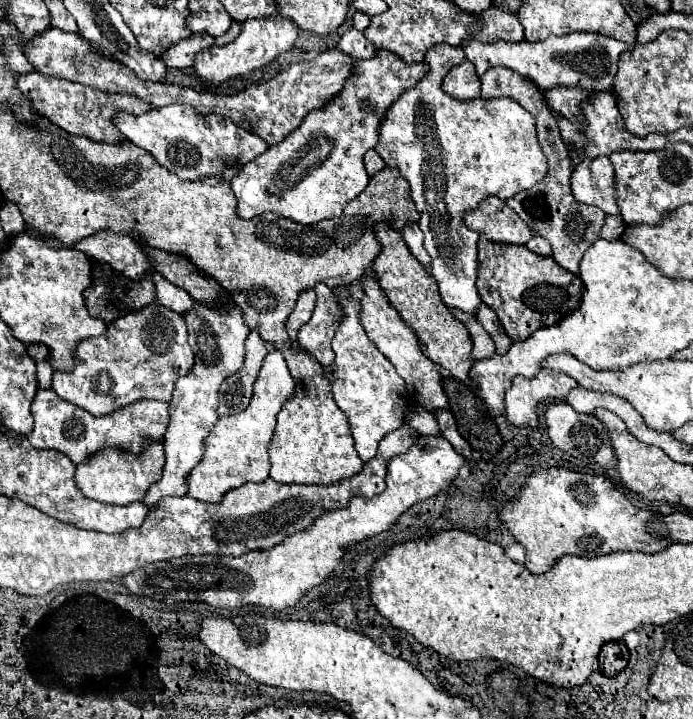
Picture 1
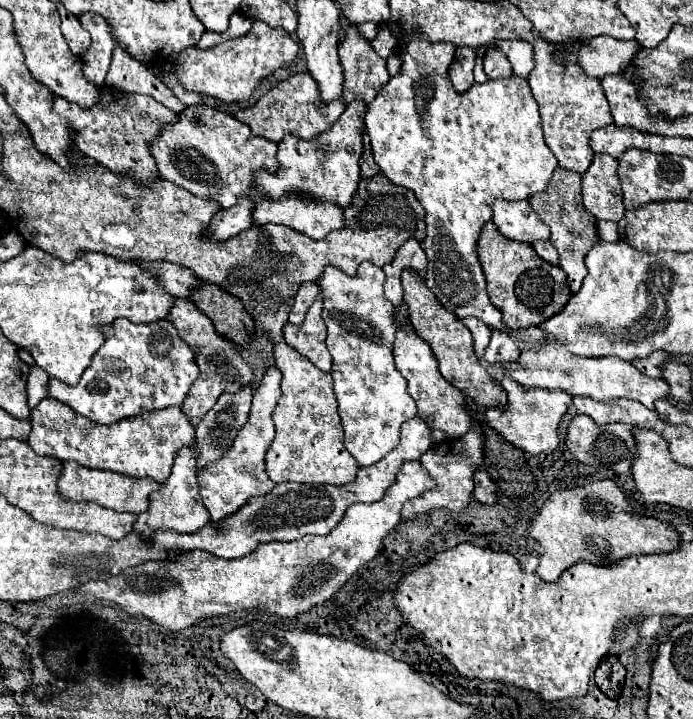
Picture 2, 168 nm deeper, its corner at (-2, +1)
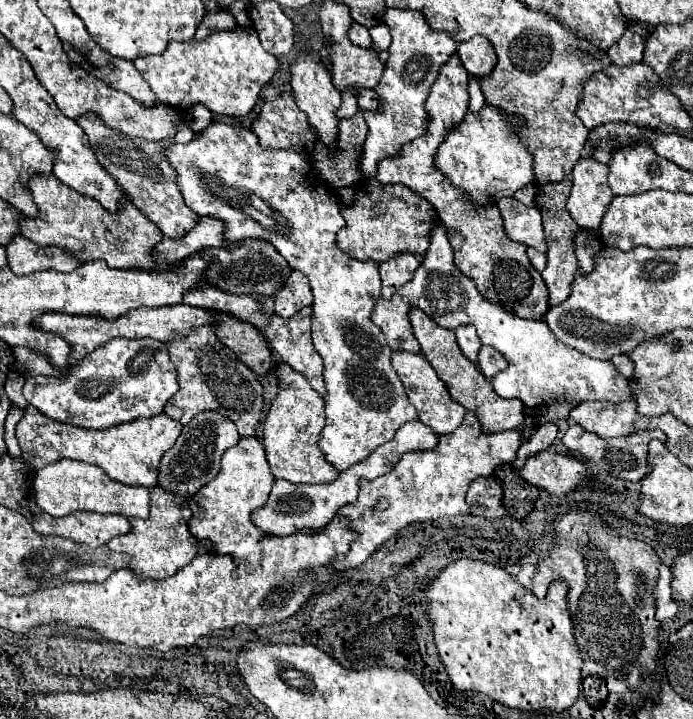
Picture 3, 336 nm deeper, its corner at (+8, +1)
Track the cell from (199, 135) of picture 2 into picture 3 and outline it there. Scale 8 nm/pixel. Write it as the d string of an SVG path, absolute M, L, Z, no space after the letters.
M213 122L209 128L199 132L189 144L173 144L165 154L177 170L177 184L185 204L199 216L221 220L225 226L225 240L265 240L287 260L293 270L299 270L309 278L313 288L313 346L325 362L323 376L327 386L327 422L319 438L319 448L325 460L337 472L343 472L367 458L377 446L389 442L405 422L417 420L417 410L407 400L403 384L391 368L391 350L385 342L385 336L379 326L371 322L371 310L381 296L381 278L377 266L371 260L355 260L337 246L337 232L345 226L345 220L339 212L337 196L317 180L313 166L297 152L261 148L251 130L219 122Z

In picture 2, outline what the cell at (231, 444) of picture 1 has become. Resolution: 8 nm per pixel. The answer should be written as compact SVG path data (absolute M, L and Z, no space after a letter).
M269 366L265 370L255 394L253 394L253 404L251 404L247 426L243 426L243 430L239 430L239 436L233 438L233 444L227 448L227 452L223 452L223 456L215 464L203 466L197 474L201 500L211 514L213 526L217 526L217 528L225 516L229 516L237 508L241 508L251 496L263 496L263 494L271 492L271 488L275 486L275 482L269 480L269 476L265 474L265 452L275 438L275 424L273 424L271 414L273 414L275 402L279 400L279 394L281 394L281 380L283 380L283 374L277 366Z

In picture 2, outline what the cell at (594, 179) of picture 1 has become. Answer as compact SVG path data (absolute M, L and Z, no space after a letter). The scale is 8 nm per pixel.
M595 154L591 166L583 174L581 184L583 206L599 220L619 222L625 214L621 198L621 182L617 178L617 160L607 154Z

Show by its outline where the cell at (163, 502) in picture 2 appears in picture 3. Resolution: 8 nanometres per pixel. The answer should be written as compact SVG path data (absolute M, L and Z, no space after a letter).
M151 488L151 514L147 520L131 518L131 532L113 538L107 542L107 548L111 552L123 552L129 554L131 560L125 564L125 568L133 570L137 578L141 580L165 580L173 576L177 570L187 566L197 554L199 544L191 536L187 522L191 518L191 510L187 504L187 498L173 496L161 488Z

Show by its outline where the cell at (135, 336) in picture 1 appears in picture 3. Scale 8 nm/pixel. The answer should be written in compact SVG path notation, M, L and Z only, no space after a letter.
M117 338L109 340L105 346L93 350L87 358L83 358L65 378L51 378L51 376L31 376L23 384L23 396L31 406L41 410L51 420L65 422L79 428L89 430L105 430L123 422L131 422L137 418L153 418L163 412L167 400L179 390L175 366L169 360L167 346L153 338Z

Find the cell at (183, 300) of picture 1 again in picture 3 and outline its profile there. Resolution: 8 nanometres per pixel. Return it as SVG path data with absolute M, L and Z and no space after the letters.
M203 326L197 328L197 334L175 338L169 342L169 354L179 378L179 390L165 406L165 414L169 418L185 426L193 420L195 414L203 410L215 410L237 426L241 438L253 438L259 434L259 426L265 420L263 386L257 374L249 370L227 346L223 346L213 328Z

